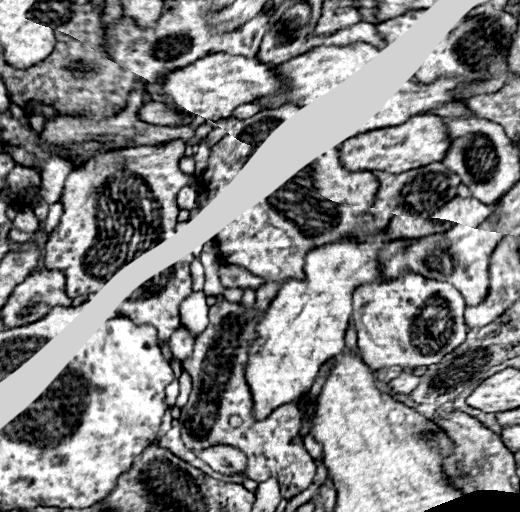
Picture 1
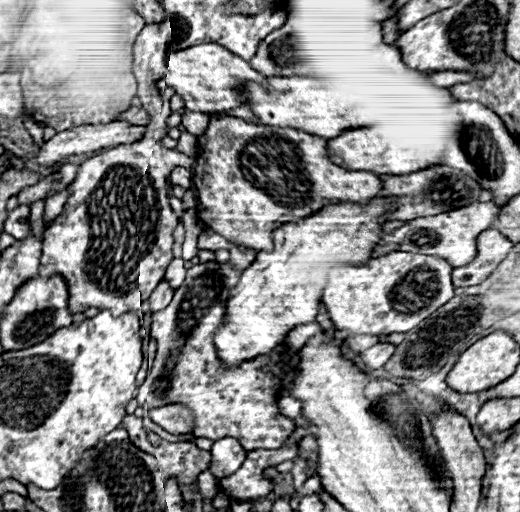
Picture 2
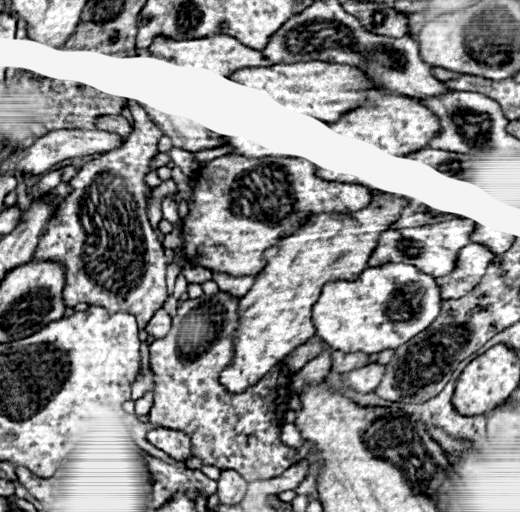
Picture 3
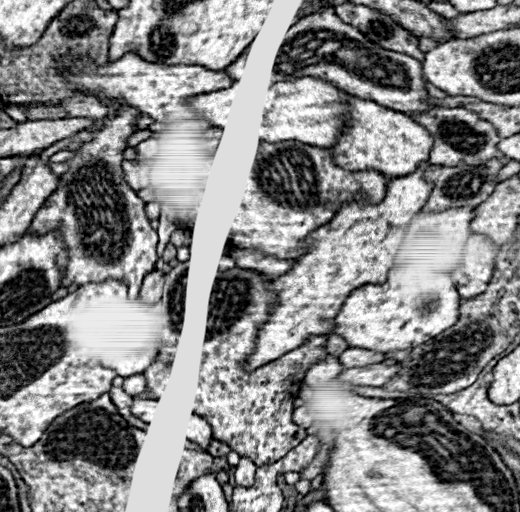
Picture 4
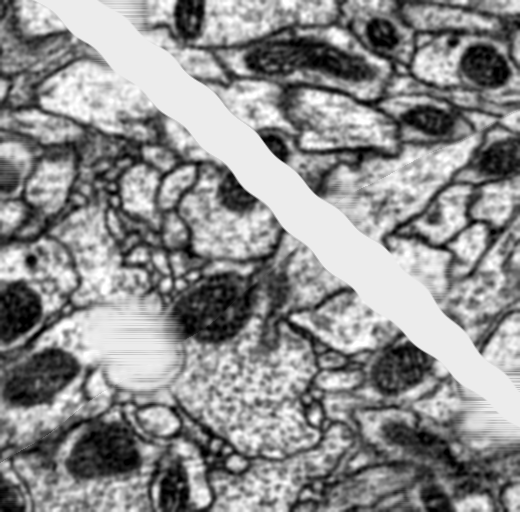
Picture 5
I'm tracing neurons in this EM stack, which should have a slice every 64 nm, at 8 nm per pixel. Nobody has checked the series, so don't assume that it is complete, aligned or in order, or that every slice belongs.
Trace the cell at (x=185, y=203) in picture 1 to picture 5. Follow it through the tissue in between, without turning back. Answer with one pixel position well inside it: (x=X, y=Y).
(x=183, y=179)

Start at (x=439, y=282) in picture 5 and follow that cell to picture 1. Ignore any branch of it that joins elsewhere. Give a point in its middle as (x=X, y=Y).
(x=384, y=319)

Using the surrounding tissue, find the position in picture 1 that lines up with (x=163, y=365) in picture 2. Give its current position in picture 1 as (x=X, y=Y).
(x=202, y=402)

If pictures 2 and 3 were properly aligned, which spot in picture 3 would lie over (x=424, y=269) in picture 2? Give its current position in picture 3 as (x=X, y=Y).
(x=415, y=280)

